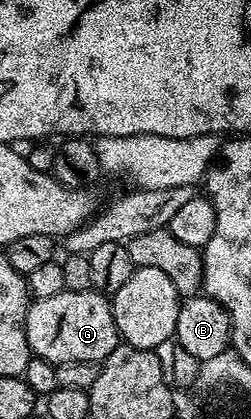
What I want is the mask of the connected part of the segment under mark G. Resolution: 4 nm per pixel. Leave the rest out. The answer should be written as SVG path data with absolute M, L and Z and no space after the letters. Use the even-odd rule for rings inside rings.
M63 290L58 296L50 296L46 300L35 299L28 307L26 316L26 336L28 346L33 355L57 366L71 362L103 363L105 358L114 352L116 346L121 345L122 339L118 328L114 324L112 303L99 290Z

